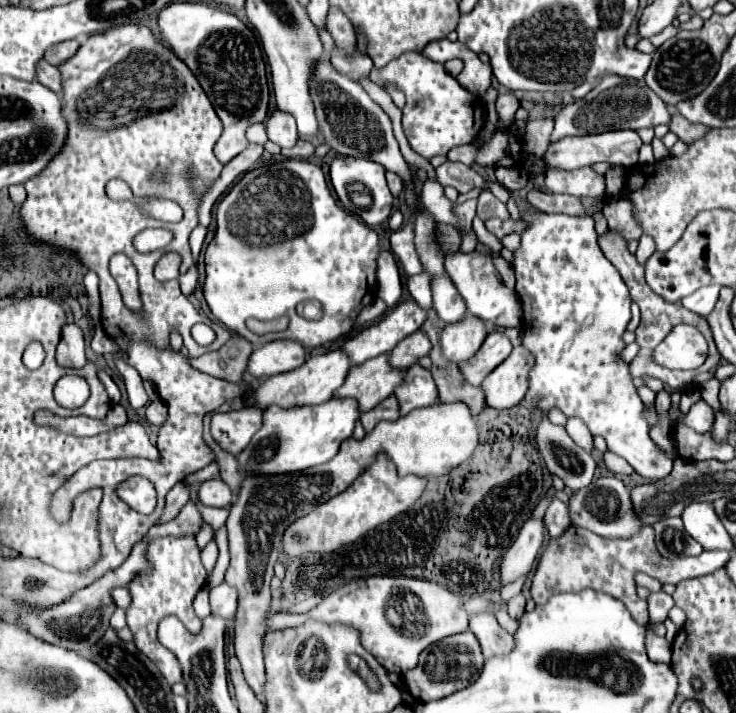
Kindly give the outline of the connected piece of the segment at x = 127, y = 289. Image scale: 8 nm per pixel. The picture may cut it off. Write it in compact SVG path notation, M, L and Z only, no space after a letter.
M123 253L113 255L109 261L109 270L121 289L123 303L127 305L127 309L141 313L143 307L141 307L139 289L137 289L137 271L135 271L135 265L131 263L131 259Z

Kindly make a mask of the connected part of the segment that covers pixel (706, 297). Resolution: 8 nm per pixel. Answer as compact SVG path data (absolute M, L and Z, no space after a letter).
M707 285L707 287L701 287L699 291L691 293L687 299L681 299L681 305L701 317L707 317L715 307L717 297L719 297L719 287Z

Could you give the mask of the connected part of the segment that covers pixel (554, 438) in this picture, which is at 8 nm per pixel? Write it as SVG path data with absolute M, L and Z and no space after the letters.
M543 419L537 427L537 447L549 471L563 479L565 487L569 487L573 493L591 485L597 465L589 453L573 443L565 427Z

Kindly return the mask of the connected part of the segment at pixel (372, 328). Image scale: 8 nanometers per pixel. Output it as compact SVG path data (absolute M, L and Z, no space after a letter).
M413 299L399 301L387 315L351 337L343 349L347 351L353 365L361 365L371 357L389 353L401 339L417 331L425 323L427 315L429 309L421 307Z

